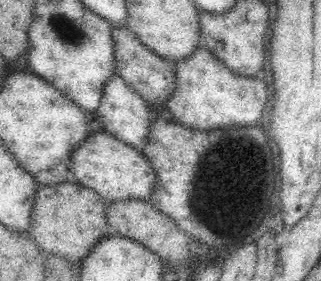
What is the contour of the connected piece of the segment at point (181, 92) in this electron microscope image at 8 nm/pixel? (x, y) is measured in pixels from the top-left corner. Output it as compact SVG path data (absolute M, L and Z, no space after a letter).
M204 45L190 56L175 63L176 90L164 106L174 116L174 122L192 130L214 130L236 124L254 124L260 120L262 110L267 106L267 87L262 76L238 76L220 62Z

